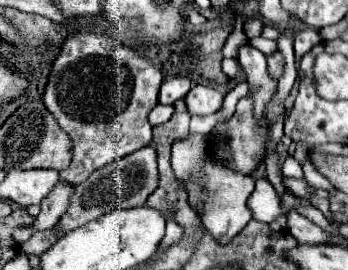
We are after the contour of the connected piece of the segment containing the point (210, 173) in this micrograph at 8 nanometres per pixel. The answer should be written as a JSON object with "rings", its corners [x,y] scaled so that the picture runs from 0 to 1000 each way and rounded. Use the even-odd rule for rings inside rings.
{"rings":[[[549,493],[526,515],[509,515],[491,552],[491,619],[509,670],[537,707],[543,767],[566,781],[583,833],[612,863],[629,900],[658,900],[658,885],[670,885],[721,819],[721,774],[710,767],[710,737],[727,715],[733,670],[721,648],[670,633],[647,604],[618,596],[595,559],[595,522],[601,507],[589,493]]]}

